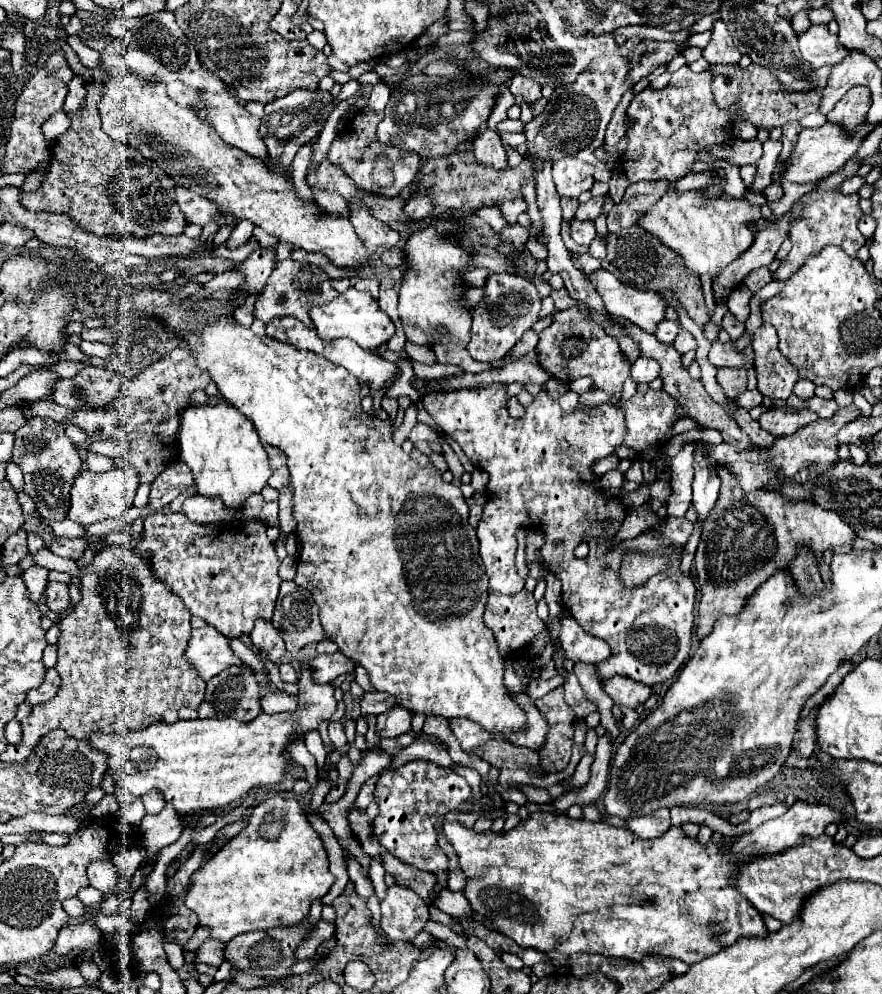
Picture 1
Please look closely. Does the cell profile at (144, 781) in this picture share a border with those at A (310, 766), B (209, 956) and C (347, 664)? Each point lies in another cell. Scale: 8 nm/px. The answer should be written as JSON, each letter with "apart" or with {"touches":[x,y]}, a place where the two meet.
{"A":{"touches":[289,742]},"B":"apart","C":{"touches":[313,676]}}

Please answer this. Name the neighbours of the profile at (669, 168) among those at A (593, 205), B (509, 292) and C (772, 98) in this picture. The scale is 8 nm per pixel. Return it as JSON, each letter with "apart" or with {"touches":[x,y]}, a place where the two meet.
{"A":"apart","B":"apart","C":{"touches":[712,92]}}

